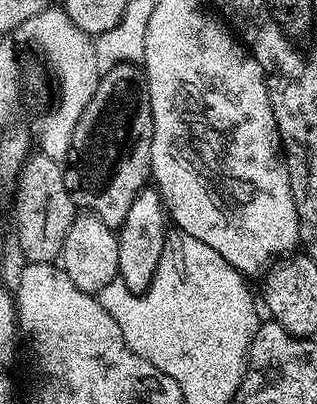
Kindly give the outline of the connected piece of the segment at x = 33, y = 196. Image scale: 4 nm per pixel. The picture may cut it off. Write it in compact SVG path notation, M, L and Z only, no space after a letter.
M32 153L25 158L18 176L20 192L16 195L16 239L28 263L56 263L59 260L66 233L76 220L78 203L68 192L64 171L51 155Z

